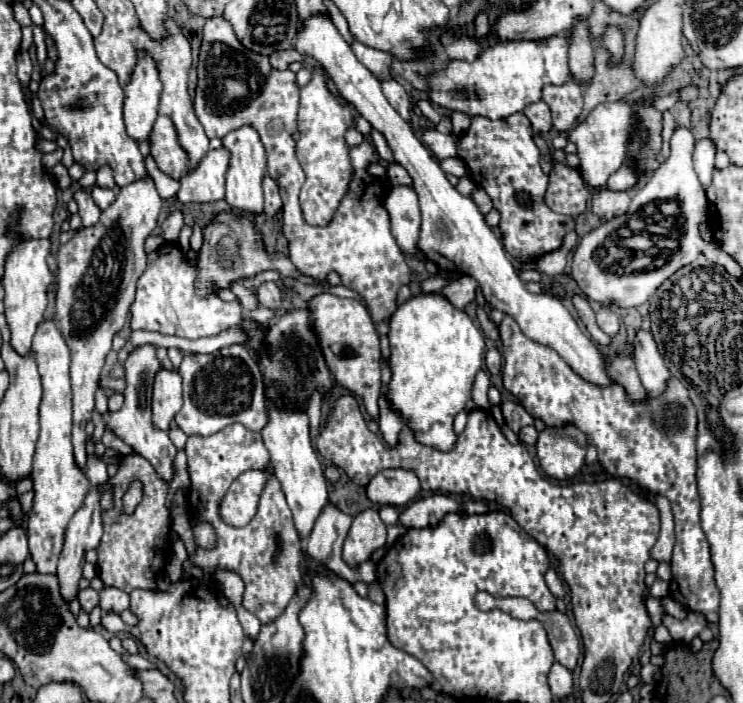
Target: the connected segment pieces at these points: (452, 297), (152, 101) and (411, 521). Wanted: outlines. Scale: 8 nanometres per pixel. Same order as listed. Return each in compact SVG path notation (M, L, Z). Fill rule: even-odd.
M463 275L463 277L453 279L451 283L447 283L439 293L441 293L453 307L463 309L467 303L471 303L471 301L475 299L475 289L477 289L475 279Z
M147 51L137 53L137 65L125 87L125 127L135 141L145 141L157 117L161 81Z
M431 495L425 499L413 501L399 517L399 523L405 527L435 527L447 513L465 515L461 503L453 501L447 495Z

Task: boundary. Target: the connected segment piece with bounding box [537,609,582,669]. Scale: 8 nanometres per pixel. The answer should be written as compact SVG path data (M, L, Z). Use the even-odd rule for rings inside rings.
M555 609L549 613L541 613L537 619L545 627L555 659L565 667L573 669L577 665L577 659L582 655L582 649L575 627L568 616Z

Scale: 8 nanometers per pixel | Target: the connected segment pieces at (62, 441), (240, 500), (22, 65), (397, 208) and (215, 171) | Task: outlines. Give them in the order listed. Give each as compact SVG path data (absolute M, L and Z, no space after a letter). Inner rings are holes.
M43 321L37 327L31 347L37 369L43 385L43 399L39 407L39 441L31 471L33 481L33 509L29 511L27 535L31 559L37 565L37 573L55 573L59 553L65 543L65 529L71 517L81 509L85 495L89 493L89 479L75 463L73 443L71 443L71 381L69 381L69 363L71 353L55 327L55 321Z
M249 470L239 475L219 507L221 519L233 527L245 527L257 511L265 481L267 473L261 470Z
M20 50L17 55L17 76L25 88L29 85L32 71L33 64L29 53L27 51Z
M393 187L385 195L385 207L391 217L393 237L403 253L417 255L419 247L419 227L421 227L421 213L419 201L413 187Z
M225 147L211 149L195 171L181 179L177 193L179 203L209 203L225 197L225 173L229 169L231 153Z

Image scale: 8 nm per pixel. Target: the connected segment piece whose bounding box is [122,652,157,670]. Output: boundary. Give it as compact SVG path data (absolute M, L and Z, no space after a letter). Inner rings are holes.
M125 653L122 655L122 659L131 667L139 670L151 670L157 669L155 664L151 663L148 659L143 658L139 654Z

